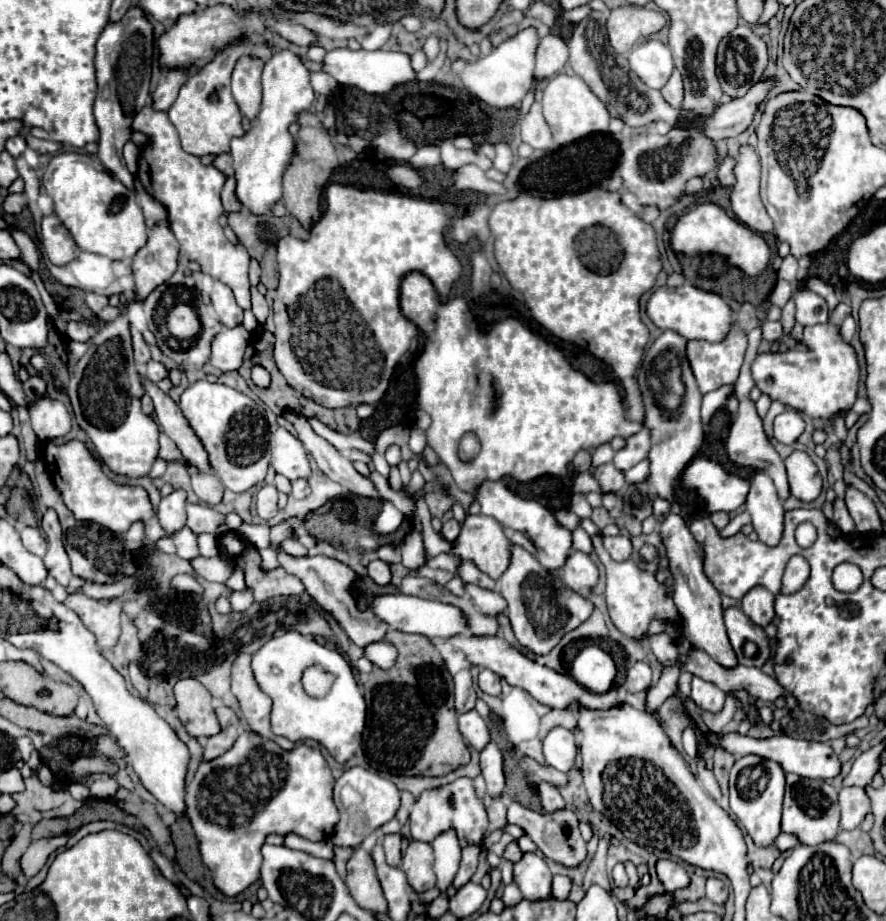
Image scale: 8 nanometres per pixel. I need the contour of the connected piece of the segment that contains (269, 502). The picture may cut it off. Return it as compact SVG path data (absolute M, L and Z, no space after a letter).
M263 486L259 492L257 492L257 514L263 518L263 520L269 520L277 514L277 488L275 486Z

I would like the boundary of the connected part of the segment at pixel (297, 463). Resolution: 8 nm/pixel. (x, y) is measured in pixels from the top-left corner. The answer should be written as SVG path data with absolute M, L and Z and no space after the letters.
M277 428L273 432L269 444L271 444L273 468L275 468L277 474L283 474L289 480L309 478L311 476L311 466L309 466L307 450L285 428Z

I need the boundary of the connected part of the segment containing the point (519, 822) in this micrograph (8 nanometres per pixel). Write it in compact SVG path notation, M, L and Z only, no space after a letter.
M511 802L509 812L507 812L507 822L519 826L525 832L525 836L529 836L535 842L537 850L545 858L549 858L561 866L575 868L587 858L587 842L583 840L583 836L579 832L577 814L569 808L561 808L561 810L555 810L551 814L539 814L539 812L533 812L529 808L523 808L517 802Z

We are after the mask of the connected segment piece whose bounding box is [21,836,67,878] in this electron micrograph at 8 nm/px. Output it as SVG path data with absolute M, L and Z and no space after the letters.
M55 836L55 838L41 838L37 842L33 842L27 852L21 856L21 870L27 878L35 876L47 862L47 858L63 848L67 844L67 836Z

